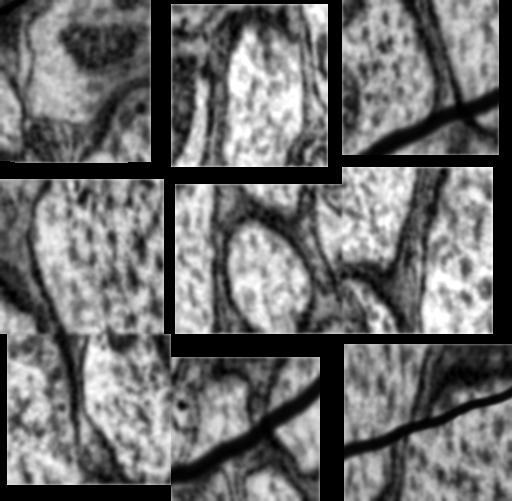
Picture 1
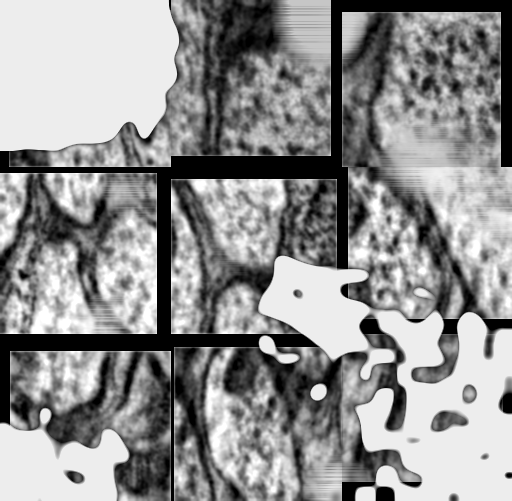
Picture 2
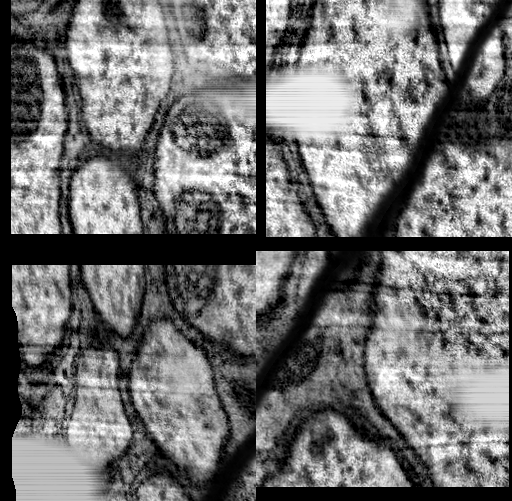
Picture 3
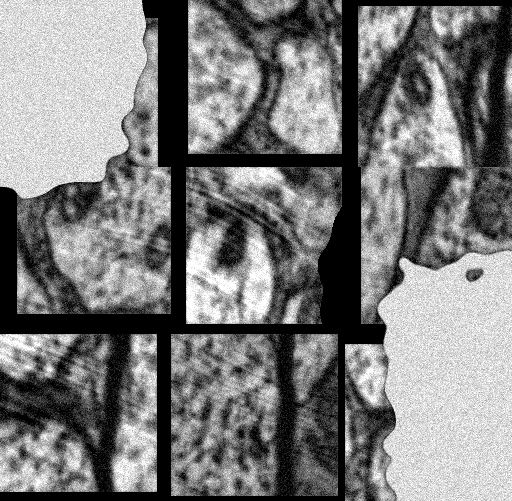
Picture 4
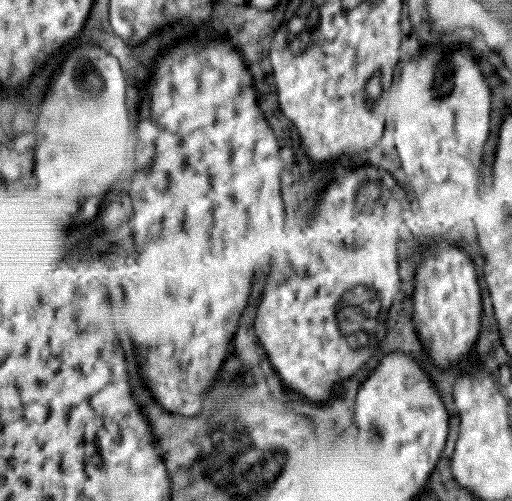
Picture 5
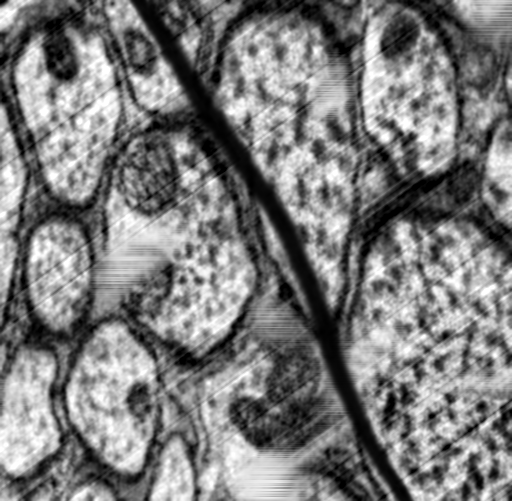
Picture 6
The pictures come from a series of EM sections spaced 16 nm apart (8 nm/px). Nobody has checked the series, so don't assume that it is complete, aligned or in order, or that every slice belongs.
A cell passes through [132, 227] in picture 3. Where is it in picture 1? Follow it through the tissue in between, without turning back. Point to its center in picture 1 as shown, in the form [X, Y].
[268, 279]

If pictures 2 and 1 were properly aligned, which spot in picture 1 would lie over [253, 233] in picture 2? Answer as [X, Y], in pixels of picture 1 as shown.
[261, 152]

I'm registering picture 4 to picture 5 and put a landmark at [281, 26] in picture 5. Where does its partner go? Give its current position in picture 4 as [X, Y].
[54, 196]

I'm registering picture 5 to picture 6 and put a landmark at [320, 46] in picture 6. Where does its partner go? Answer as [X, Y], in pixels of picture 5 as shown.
[161, 80]

